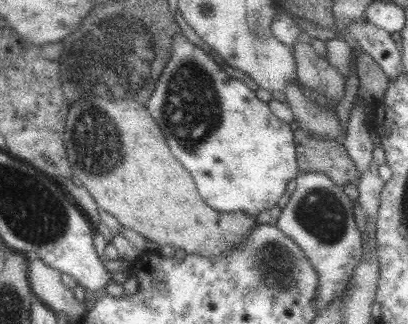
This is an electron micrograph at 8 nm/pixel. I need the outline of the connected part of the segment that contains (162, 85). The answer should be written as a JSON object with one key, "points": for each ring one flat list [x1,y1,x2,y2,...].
{"points":[[176,32,176,34,172,36,170,58,168,58,168,62,164,64,164,68,162,68,162,72,160,72,156,80,152,97,150,97,148,103,146,103,146,109,148,109,150,117,156,121,156,125,160,127,160,131,162,131,162,135,164,135,164,139,166,139,170,151,172,151,172,155,178,159,178,163,192,176,198,196,206,205,210,205,210,207,216,209,216,211,244,212,246,215,255,216,262,210,270,209,276,206,276,201,284,194,288,181,294,180,299,172,297,169,293,132,290,130,289,125,276,118,276,116,270,112,267,103,260,101,260,99,254,96,253,89,250,89,246,84,242,83,242,81,238,81,224,73,222,68,220,68,208,54,198,46,190,43,181,32]]}

